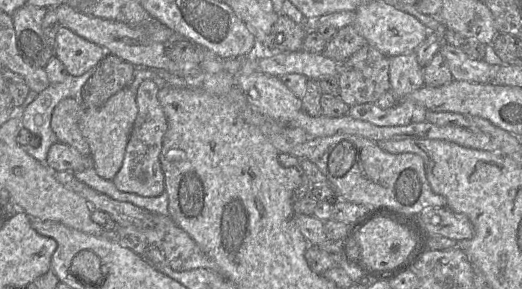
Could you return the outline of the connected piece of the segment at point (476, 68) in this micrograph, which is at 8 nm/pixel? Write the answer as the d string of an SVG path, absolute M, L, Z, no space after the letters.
M445 42L441 46L441 54L445 57L453 80L472 83L493 83L498 65L491 65L484 60L469 58L461 48Z

